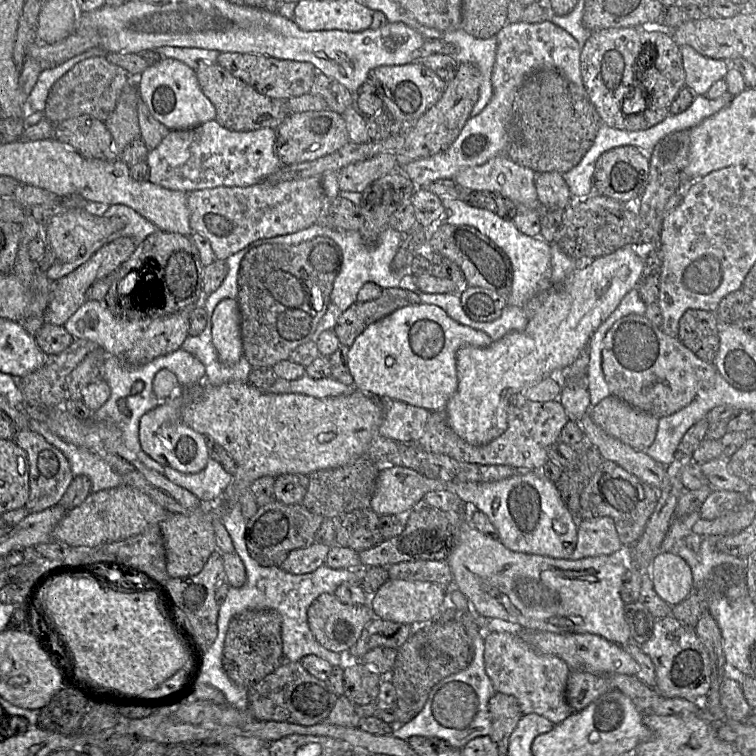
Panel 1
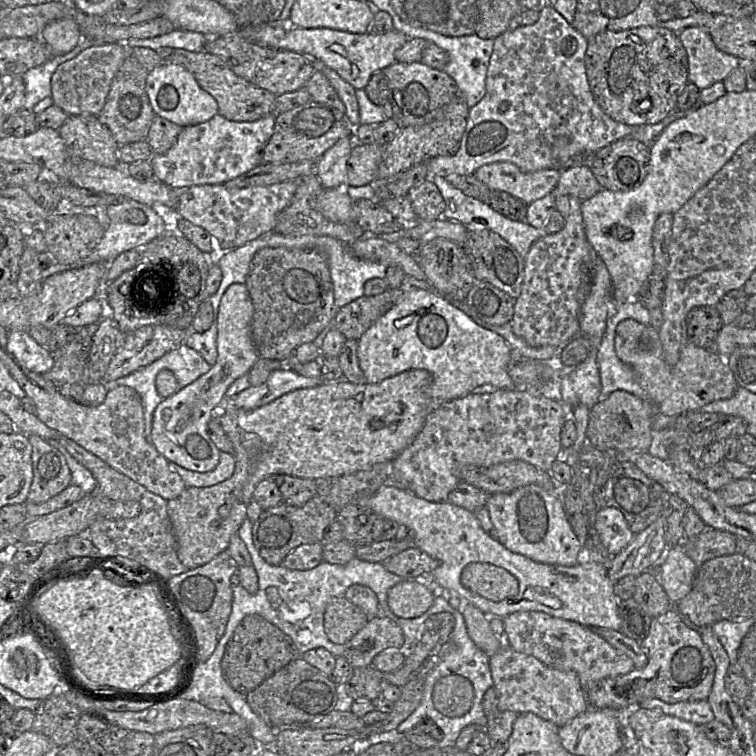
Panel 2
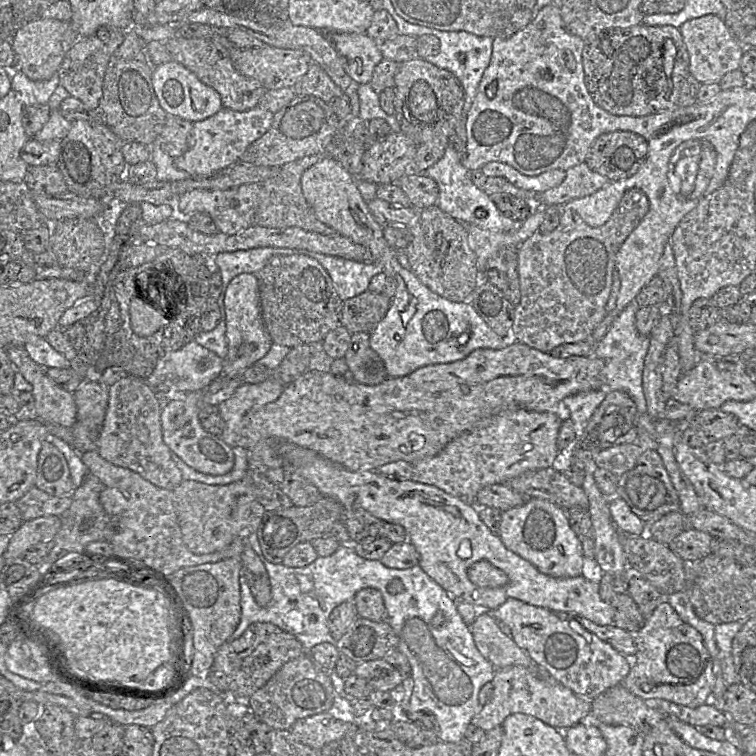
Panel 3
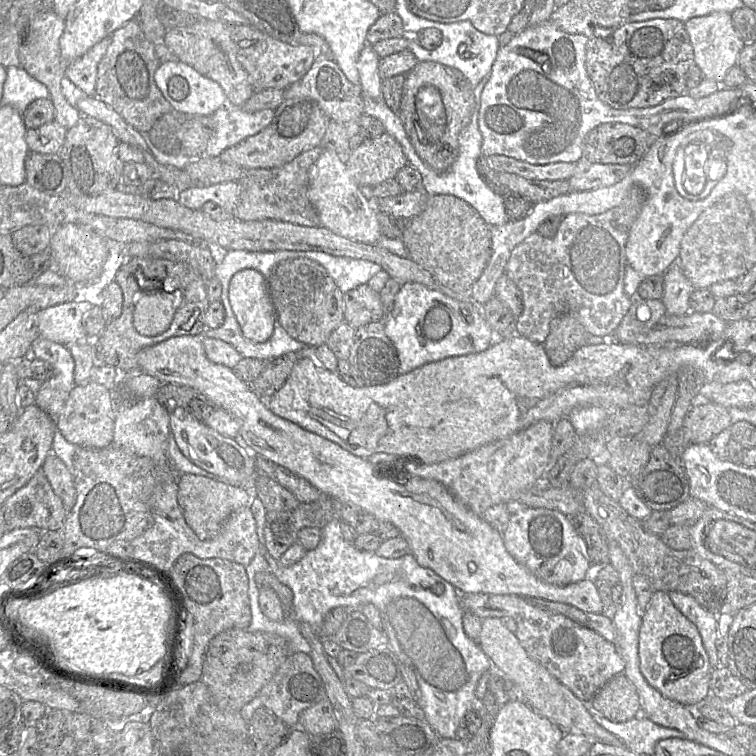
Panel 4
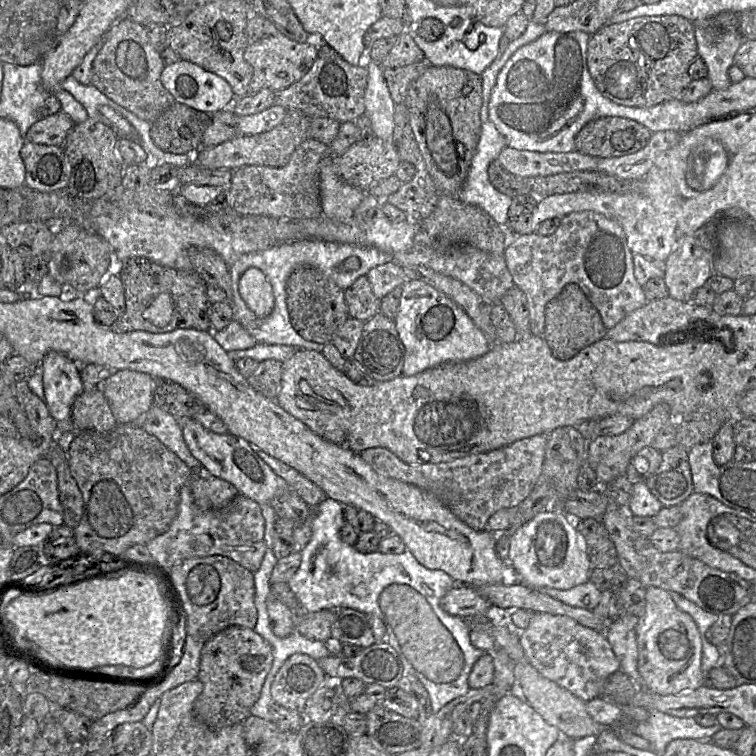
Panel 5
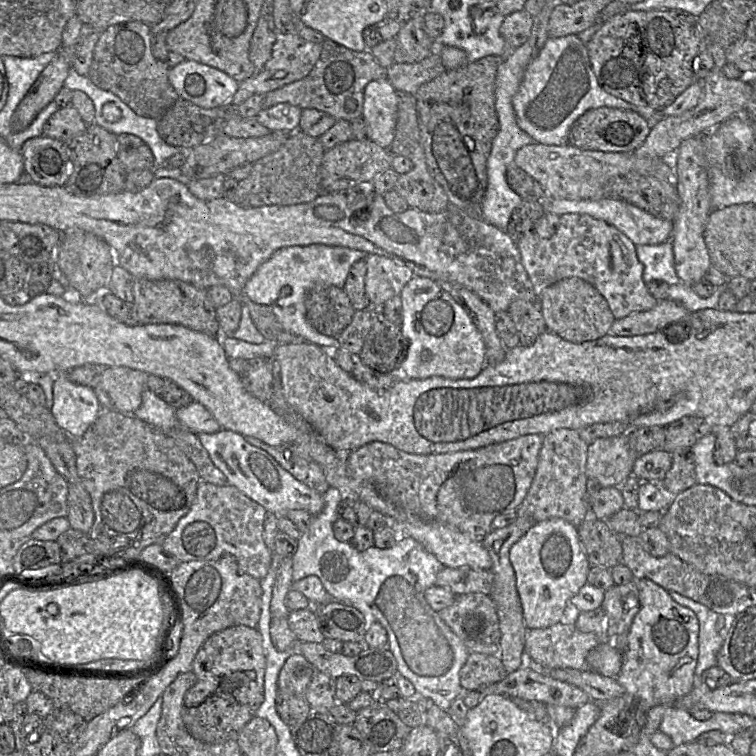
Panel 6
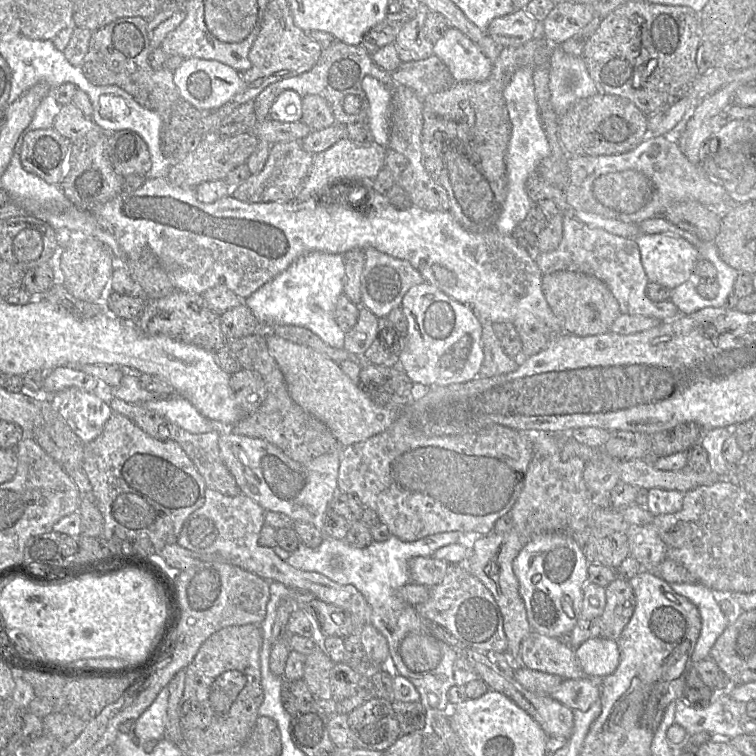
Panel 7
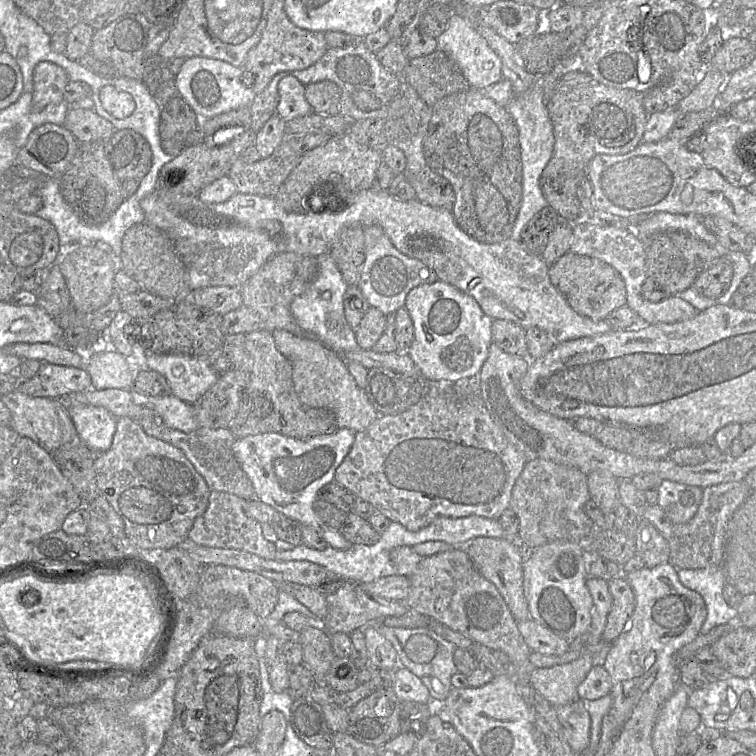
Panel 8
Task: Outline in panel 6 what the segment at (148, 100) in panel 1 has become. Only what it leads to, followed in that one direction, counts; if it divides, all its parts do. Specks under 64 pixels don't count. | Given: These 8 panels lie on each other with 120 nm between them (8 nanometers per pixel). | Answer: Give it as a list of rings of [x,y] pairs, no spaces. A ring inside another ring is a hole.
[[[188,59],[169,69],[168,80],[179,98],[202,108],[228,103],[238,89],[238,82],[225,72]]]

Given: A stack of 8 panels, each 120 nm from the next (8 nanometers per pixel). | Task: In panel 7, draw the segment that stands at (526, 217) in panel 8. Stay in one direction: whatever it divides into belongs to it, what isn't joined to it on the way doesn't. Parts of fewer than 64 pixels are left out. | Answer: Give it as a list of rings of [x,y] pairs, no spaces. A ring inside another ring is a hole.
[[[519,68],[503,89],[503,97],[512,125],[510,141],[506,152],[508,192],[495,230],[503,235],[512,235],[515,227],[526,217],[532,201],[526,192],[526,181],[537,174],[541,161],[551,156],[551,146],[544,132],[535,96],[533,68]]]

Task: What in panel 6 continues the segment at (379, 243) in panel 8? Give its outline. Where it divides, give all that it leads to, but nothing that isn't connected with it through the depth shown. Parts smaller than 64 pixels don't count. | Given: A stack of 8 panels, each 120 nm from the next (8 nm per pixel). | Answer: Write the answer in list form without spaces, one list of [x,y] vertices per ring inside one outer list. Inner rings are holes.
[[[368,254],[365,262],[365,290],[374,312],[380,311],[390,298],[401,295],[404,286],[416,276],[403,262],[390,257]]]

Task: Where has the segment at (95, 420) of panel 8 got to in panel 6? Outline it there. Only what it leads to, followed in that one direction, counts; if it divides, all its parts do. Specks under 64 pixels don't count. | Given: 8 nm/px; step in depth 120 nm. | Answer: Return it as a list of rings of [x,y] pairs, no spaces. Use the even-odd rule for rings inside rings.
[[[54,373],[51,412],[71,439],[81,437],[102,410],[94,388],[71,382],[66,373]]]

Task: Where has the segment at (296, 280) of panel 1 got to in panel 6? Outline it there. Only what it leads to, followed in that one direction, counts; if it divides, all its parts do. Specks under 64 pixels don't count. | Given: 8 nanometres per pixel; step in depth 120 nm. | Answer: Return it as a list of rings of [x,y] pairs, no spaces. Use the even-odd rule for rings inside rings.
[[[311,284],[310,290],[303,293],[306,319],[319,333],[337,338],[349,325],[354,308],[343,288],[329,284]]]

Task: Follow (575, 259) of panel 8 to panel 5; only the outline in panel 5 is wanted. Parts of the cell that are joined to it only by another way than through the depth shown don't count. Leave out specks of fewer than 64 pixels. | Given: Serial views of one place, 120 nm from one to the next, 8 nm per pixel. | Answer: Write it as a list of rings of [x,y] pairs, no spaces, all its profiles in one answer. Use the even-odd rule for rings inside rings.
[[[567,284],[561,293],[546,305],[543,337],[553,356],[559,360],[573,358],[585,347],[604,338],[606,330],[599,312],[576,284]]]

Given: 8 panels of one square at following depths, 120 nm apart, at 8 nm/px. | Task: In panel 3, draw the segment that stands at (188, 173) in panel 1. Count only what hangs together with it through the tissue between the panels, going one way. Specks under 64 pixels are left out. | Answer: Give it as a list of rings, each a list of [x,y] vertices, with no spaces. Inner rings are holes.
[[[258,106],[243,112],[222,108],[216,114],[193,124],[191,146],[181,156],[174,158],[174,165],[191,176],[210,176],[237,162],[247,148],[262,137],[272,125],[274,113]]]

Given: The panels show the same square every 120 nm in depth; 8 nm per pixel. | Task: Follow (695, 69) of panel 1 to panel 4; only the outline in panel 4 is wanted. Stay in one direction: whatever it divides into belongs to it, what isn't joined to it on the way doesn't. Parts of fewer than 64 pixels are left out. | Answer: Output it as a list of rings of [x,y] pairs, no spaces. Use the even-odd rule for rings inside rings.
[[[714,12],[706,16],[694,17],[684,23],[694,53],[694,64],[700,68],[705,79],[722,85],[728,70],[737,65],[738,56],[746,45],[733,26],[727,12]]]

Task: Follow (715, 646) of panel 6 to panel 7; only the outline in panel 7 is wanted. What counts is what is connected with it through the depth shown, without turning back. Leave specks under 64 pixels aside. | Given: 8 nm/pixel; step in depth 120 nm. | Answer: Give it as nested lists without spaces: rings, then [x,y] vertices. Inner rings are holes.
[[[700,582],[670,585],[677,594],[695,604],[700,612],[702,628],[692,654],[692,662],[696,664],[710,657],[711,649],[730,623],[718,603],[722,592],[714,592]]]

